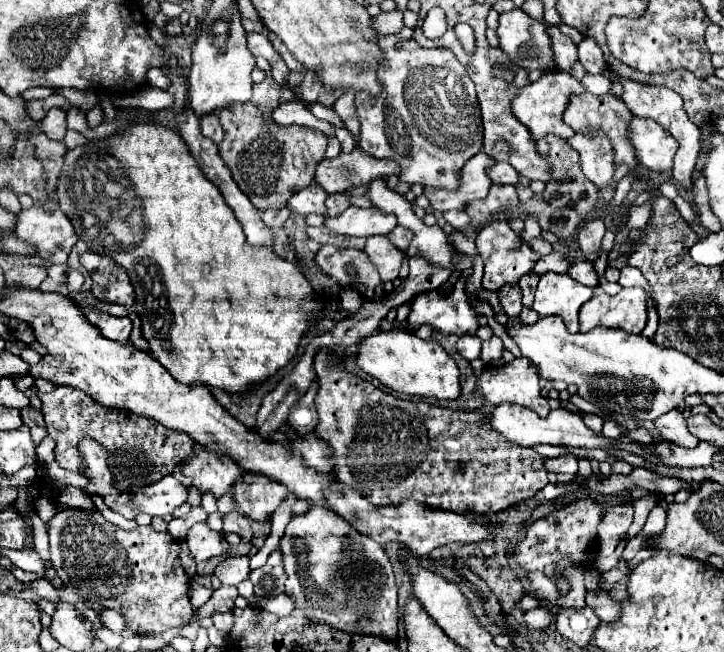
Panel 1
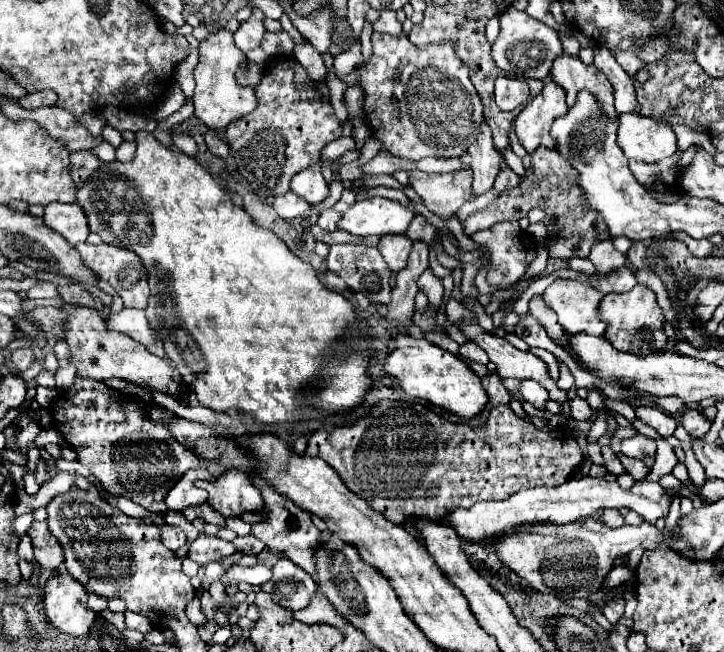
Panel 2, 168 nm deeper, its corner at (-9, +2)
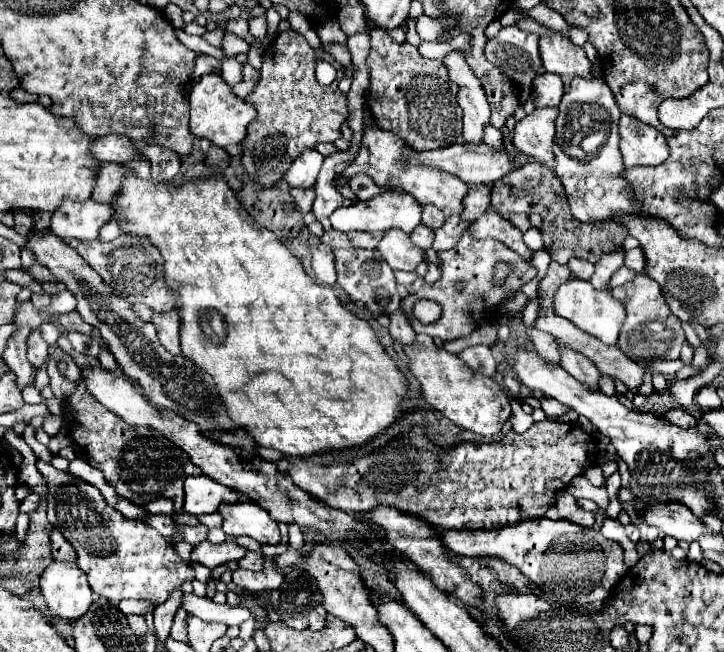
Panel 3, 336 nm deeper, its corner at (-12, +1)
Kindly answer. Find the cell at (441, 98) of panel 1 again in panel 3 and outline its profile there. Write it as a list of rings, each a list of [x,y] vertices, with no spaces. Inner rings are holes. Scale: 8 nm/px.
[[[384,29],[370,31],[370,91],[366,97],[366,109],[374,113],[374,121],[378,127],[396,133],[404,141],[408,141],[416,151],[430,151],[448,147],[452,143],[462,141],[462,109],[456,103],[456,83],[448,79],[448,71],[444,71],[444,63],[438,59],[426,59],[418,53],[418,49],[410,43],[396,43]]]

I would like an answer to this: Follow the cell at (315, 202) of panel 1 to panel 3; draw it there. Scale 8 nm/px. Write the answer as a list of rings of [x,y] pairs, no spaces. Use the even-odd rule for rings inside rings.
[[[314,149],[302,151],[300,157],[296,157],[292,161],[292,167],[286,171],[284,181],[290,187],[302,187],[302,189],[314,187],[322,161],[324,161],[324,157],[318,151],[314,151]]]

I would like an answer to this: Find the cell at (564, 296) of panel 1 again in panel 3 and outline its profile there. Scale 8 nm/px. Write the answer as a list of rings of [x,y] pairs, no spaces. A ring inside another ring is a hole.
[[[570,277],[554,295],[554,309],[556,309],[556,315],[566,317],[578,329],[600,339],[606,345],[616,345],[620,327],[626,317],[626,313],[622,311],[622,303],[618,299],[614,299],[610,291],[598,291],[590,285],[590,281],[582,281],[582,279],[574,279],[574,277]]]

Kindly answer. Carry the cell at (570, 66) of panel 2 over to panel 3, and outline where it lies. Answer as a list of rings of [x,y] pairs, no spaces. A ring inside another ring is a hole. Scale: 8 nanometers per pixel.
[[[524,17],[516,21],[516,25],[524,31],[536,33],[540,37],[540,57],[542,65],[548,73],[558,73],[564,81],[564,87],[570,87],[570,81],[574,77],[592,77],[590,75],[590,61],[586,59],[586,53],[582,47],[574,45],[566,35],[560,35],[556,31],[548,31],[548,27],[536,23],[530,17]]]

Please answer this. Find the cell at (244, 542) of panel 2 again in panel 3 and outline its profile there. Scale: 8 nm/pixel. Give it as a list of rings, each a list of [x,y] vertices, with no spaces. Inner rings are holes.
[[[248,551],[248,553],[244,555],[244,559],[240,559],[240,561],[238,561],[238,565],[240,565],[242,569],[250,569],[250,571],[262,571],[262,569],[264,569],[264,559],[262,559],[262,555]]]

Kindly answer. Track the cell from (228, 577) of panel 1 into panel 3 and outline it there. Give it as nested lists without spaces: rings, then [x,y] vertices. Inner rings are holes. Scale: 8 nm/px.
[[[264,567],[262,571],[246,571],[246,569],[236,569],[232,573],[232,581],[248,591],[272,591],[278,589],[284,581],[284,571],[276,567]]]

